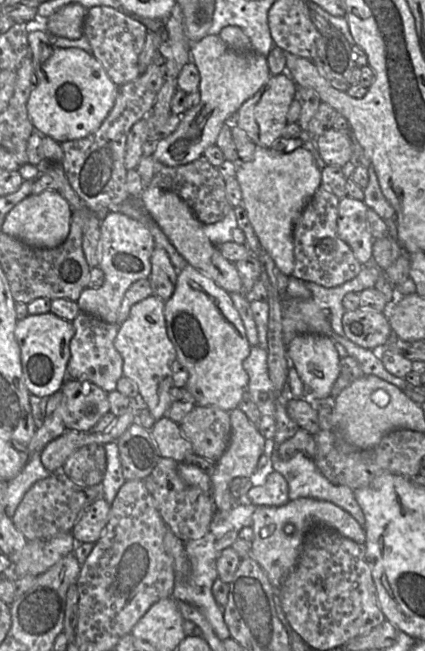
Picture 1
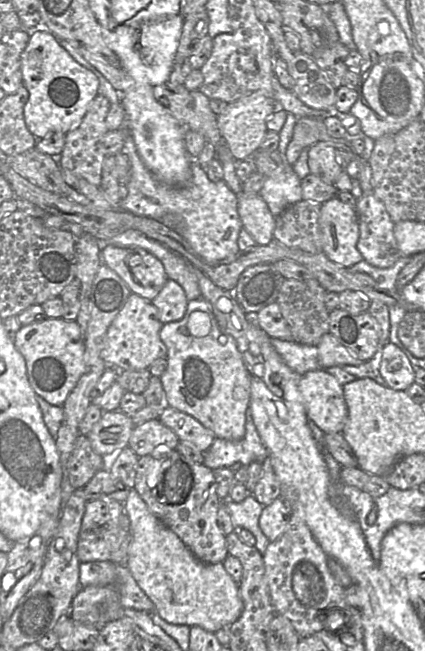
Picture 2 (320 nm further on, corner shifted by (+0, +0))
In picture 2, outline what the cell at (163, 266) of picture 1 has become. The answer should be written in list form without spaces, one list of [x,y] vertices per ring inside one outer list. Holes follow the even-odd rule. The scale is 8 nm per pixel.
[[[172,279],[166,281],[161,291],[152,300],[163,324],[181,320],[186,313],[188,302],[184,289]]]

